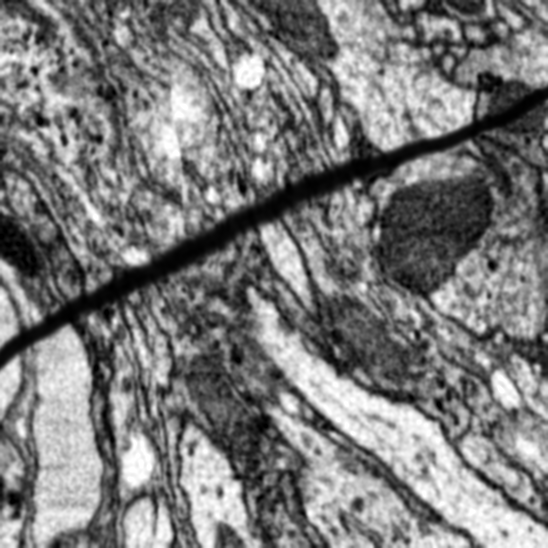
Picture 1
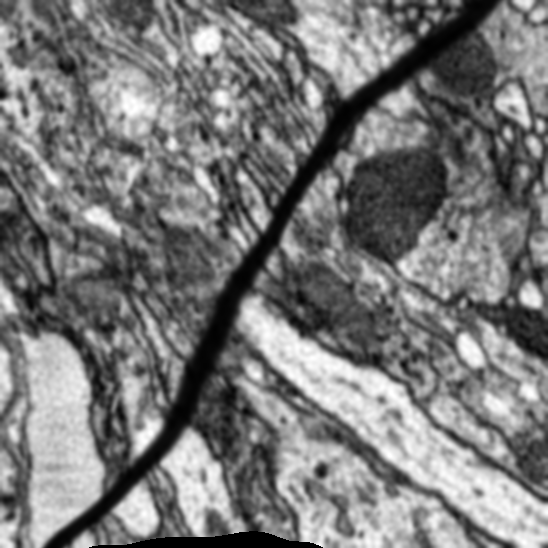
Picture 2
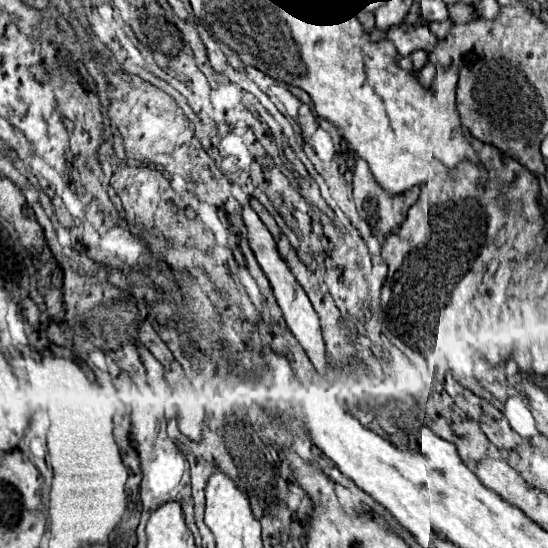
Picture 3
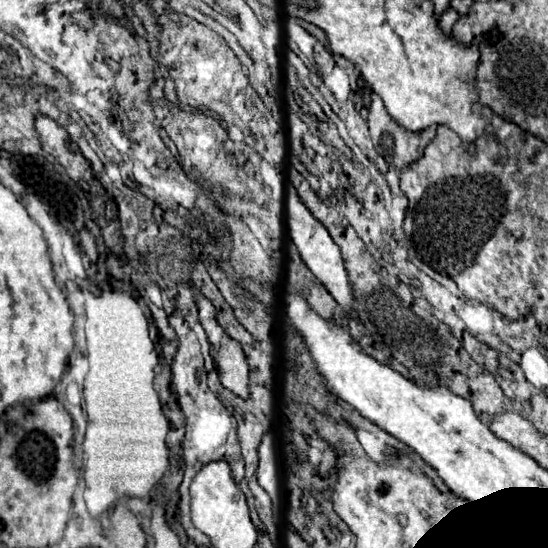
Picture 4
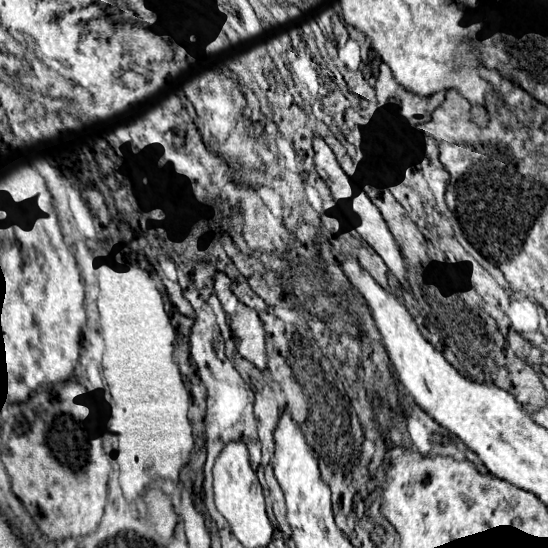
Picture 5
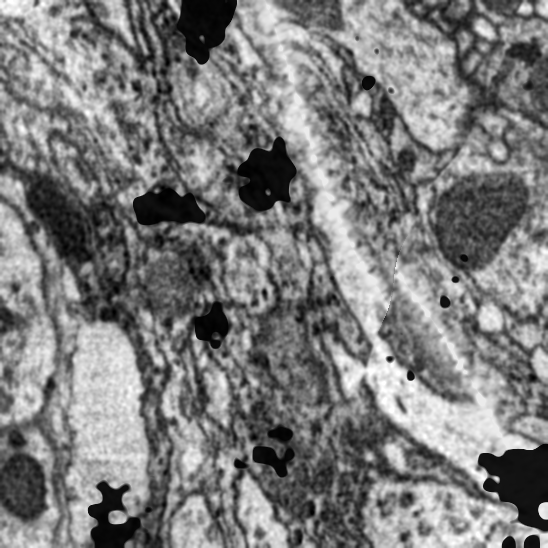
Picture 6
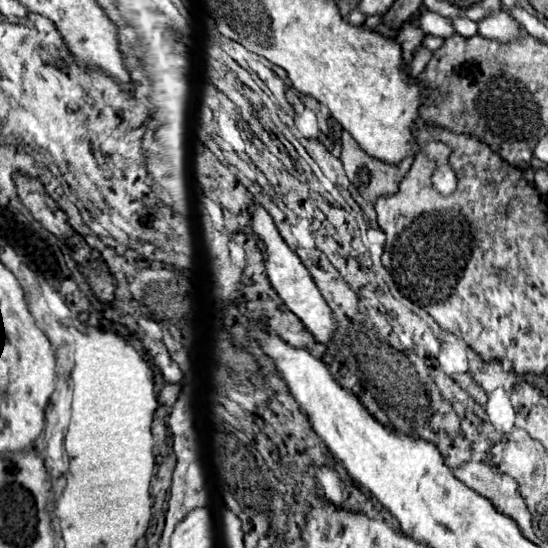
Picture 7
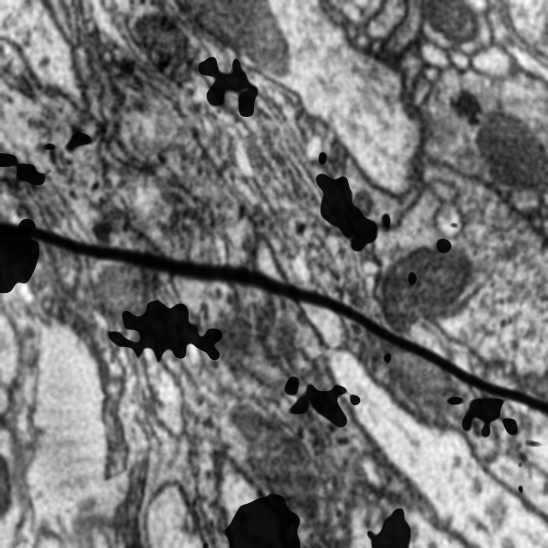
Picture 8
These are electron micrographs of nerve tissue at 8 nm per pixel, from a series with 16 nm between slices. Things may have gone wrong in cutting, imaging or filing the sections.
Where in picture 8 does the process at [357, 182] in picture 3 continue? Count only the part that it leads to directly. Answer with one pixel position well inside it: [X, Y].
[374, 207]

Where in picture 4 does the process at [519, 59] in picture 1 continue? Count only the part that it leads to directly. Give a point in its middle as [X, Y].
[536, 58]

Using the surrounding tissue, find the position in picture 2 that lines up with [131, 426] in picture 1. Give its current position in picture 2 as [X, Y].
[145, 408]

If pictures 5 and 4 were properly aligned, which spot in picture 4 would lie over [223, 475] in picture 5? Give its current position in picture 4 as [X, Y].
[201, 493]

